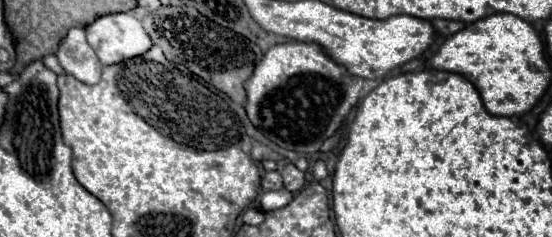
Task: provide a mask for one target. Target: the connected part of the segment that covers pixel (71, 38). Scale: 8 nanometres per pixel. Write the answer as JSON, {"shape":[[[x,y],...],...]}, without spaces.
{"shape":[[[70,28],[56,52],[60,66],[84,84],[96,84],[102,74],[102,64],[96,52],[90,48],[84,28]]]}

